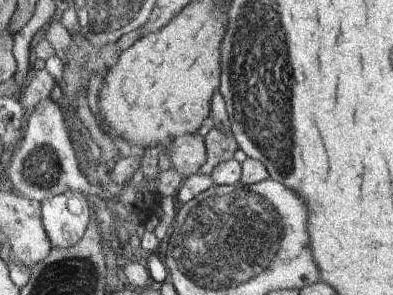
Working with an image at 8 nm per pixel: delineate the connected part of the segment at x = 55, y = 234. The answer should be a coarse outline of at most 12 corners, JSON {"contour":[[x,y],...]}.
{"contour":[[67,191],[41,202],[53,248],[84,237],[93,209]]}

